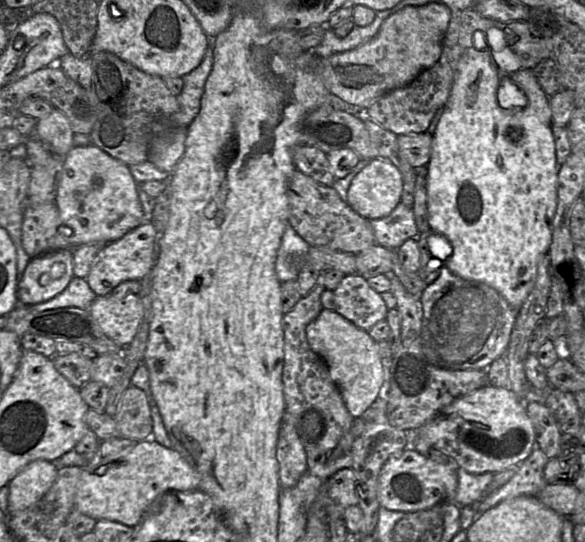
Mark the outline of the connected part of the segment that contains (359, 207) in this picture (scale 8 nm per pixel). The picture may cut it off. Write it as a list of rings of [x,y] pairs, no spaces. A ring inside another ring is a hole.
[[[377,157],[353,178],[347,203],[366,219],[388,216],[401,202],[403,176],[387,158]]]

